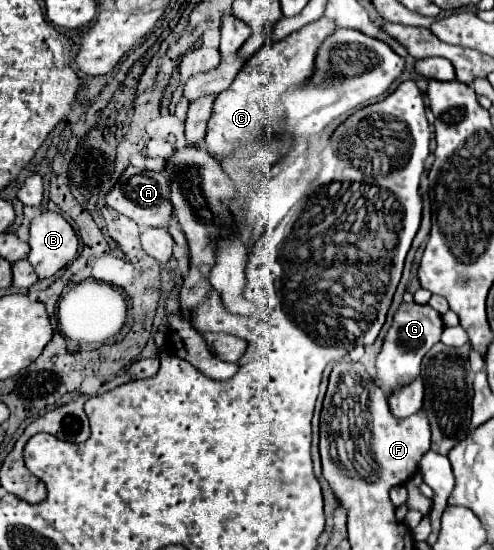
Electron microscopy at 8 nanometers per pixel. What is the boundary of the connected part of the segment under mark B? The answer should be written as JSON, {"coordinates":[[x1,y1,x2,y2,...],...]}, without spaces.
{"coordinates":[[43,212,37,218,33,218,33,222,31,222,29,246,31,246,31,252,29,252,27,260,31,262,31,266,35,268,39,278,49,278,55,272,59,272,61,268,65,268,77,256,79,240,77,240,77,234,71,228,71,224,59,212]]}

